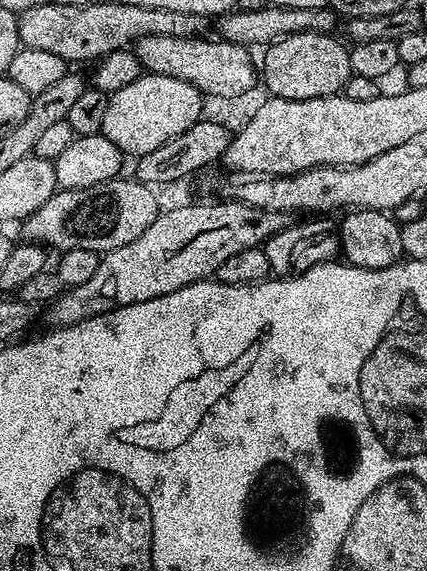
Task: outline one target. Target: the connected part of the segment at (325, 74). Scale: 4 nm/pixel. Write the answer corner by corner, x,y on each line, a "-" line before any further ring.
316,30
298,32
273,42
263,51
262,86
273,98
282,100
314,100
339,95
352,77
352,56
349,47
343,46
331,33
319,34

